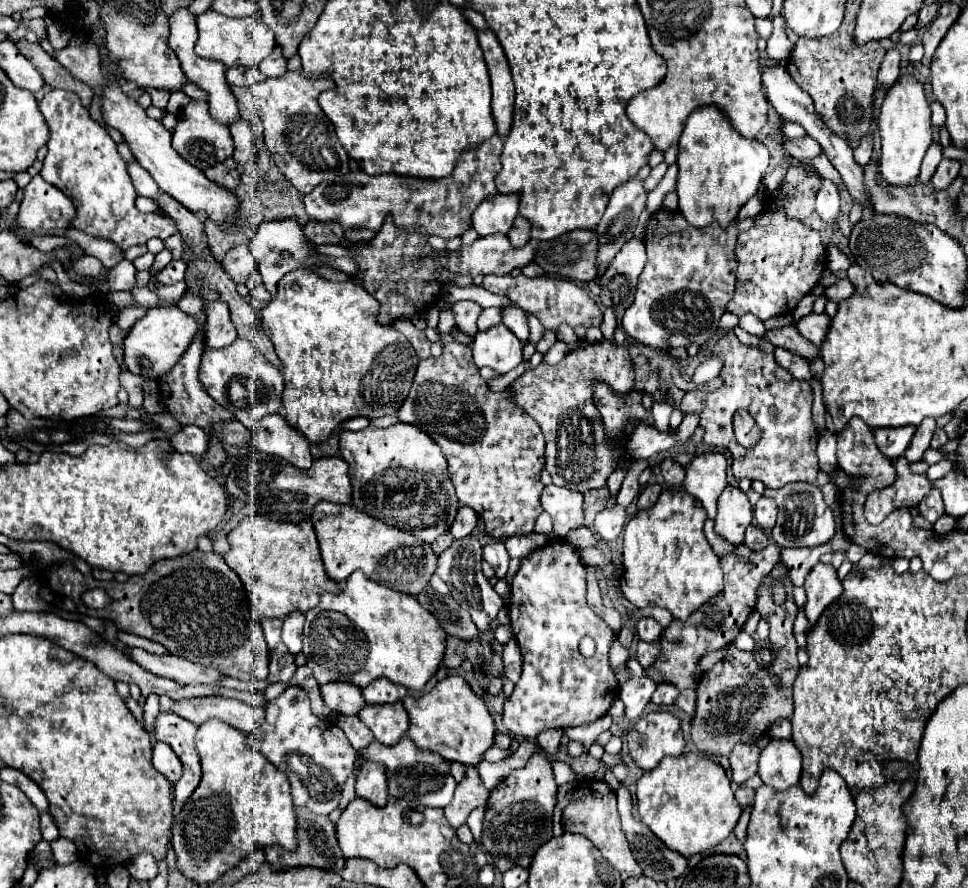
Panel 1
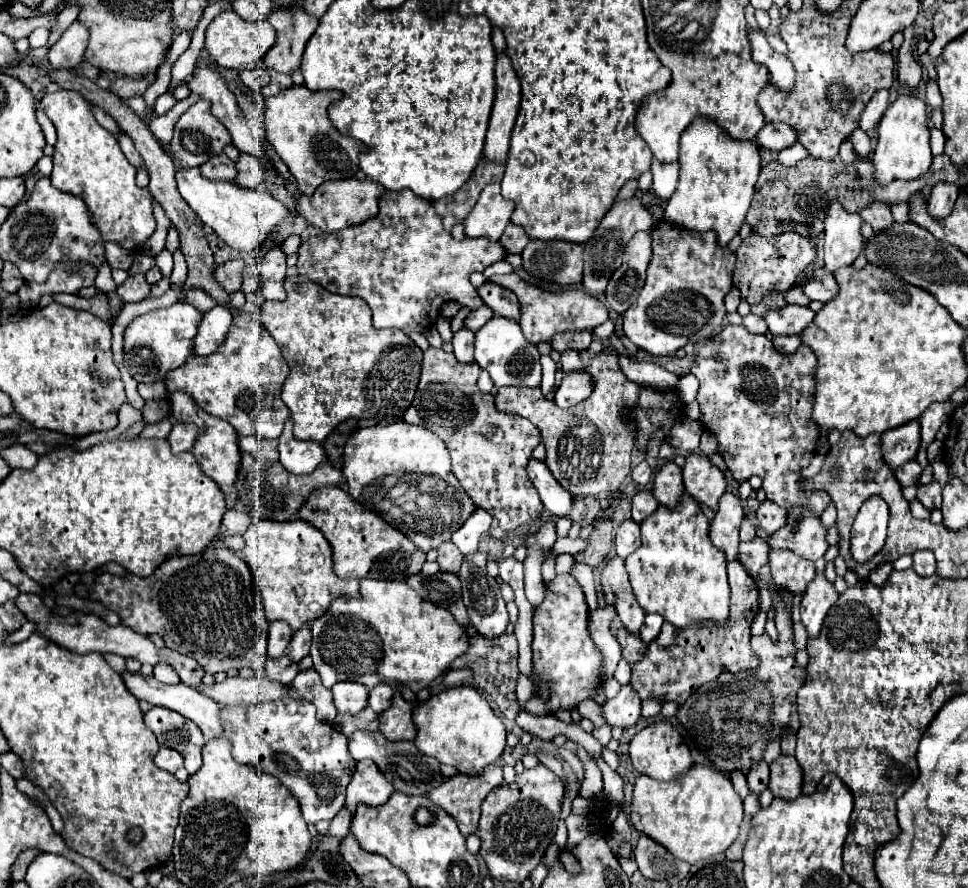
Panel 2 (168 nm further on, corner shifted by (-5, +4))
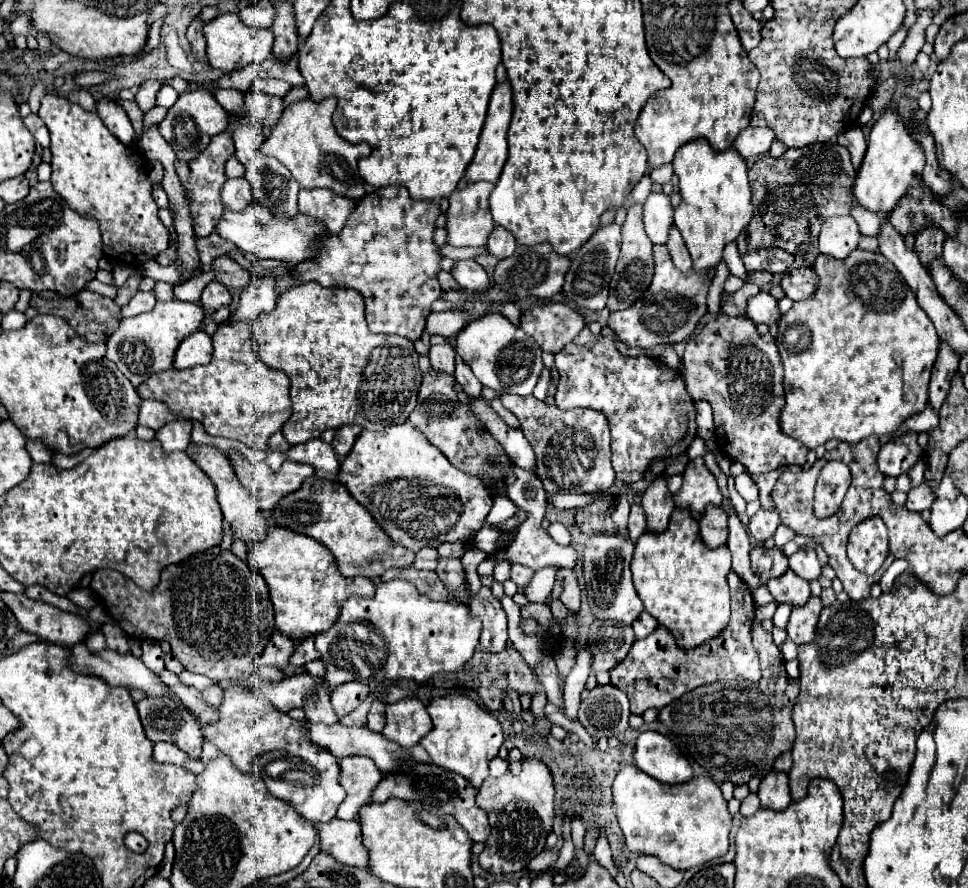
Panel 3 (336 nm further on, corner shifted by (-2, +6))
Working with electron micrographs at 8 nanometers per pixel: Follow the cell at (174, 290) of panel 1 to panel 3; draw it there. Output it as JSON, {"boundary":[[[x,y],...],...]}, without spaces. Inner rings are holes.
{"boundary":[[[186,90],[178,96],[176,104],[168,110],[166,120],[160,124],[160,134],[166,138],[166,142],[174,148],[176,158],[190,162],[194,160],[210,142],[212,136],[218,132],[224,132],[230,124],[230,114],[216,102],[214,94],[208,90]]]}

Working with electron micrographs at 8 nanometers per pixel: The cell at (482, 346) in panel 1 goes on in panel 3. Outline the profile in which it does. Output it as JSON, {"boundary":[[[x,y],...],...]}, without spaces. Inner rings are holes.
{"boundary":[[[486,314],[472,320],[456,334],[456,352],[472,368],[482,386],[492,388],[496,394],[512,392],[518,396],[532,394],[542,372],[542,350],[522,328],[516,328],[502,314]]]}

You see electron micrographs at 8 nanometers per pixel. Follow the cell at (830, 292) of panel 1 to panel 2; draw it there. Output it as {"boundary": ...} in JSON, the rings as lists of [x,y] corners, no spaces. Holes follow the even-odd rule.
{"boundary":[[[815,268],[813,270],[815,274],[815,280],[807,282],[803,286],[803,292],[811,298],[811,300],[819,300],[819,302],[829,302],[831,298],[835,298],[835,294],[839,294],[837,290],[837,284],[835,284],[835,278],[825,272],[823,268]]]}

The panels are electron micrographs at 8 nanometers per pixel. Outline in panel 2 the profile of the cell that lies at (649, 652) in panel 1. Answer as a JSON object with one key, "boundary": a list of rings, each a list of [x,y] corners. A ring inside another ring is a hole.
{"boundary":[[[619,630],[617,632],[617,640],[621,642],[623,646],[623,658],[629,660],[629,662],[637,662],[639,658],[643,658],[645,650],[647,650],[647,644],[639,638],[639,636],[633,636],[625,630]]]}

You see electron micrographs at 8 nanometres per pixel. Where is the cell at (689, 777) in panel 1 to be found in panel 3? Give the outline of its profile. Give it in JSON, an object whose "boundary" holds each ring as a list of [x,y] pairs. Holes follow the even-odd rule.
{"boundary":[[[634,764],[624,766],[612,784],[614,814],[618,818],[626,848],[632,854],[656,856],[662,864],[686,872],[728,852],[732,816],[720,786],[712,778],[692,778],[688,784],[660,784]]]}

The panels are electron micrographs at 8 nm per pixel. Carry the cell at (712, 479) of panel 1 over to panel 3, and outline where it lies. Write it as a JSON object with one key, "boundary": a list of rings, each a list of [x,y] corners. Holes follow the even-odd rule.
{"boundary":[[[702,458],[688,462],[684,470],[684,484],[674,494],[676,508],[688,508],[694,514],[702,514],[708,504],[722,504],[722,494],[714,474],[706,468]]]}

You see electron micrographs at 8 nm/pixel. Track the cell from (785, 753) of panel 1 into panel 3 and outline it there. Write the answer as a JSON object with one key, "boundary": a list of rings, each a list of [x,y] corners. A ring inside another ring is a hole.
{"boundary":[[[770,772],[764,776],[758,788],[758,798],[762,808],[770,810],[784,810],[792,802],[790,788],[788,788],[788,776],[784,772]]]}

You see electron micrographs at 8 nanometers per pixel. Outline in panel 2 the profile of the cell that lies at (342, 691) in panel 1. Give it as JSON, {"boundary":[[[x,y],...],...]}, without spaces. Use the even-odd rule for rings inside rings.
{"boundary":[[[339,682],[331,688],[337,712],[357,714],[367,706],[369,690],[365,686],[355,686],[355,682]]]}

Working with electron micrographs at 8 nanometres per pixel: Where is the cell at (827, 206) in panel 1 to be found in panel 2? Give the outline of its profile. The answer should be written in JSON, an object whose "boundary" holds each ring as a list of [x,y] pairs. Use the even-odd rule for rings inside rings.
{"boundary":[[[839,202],[827,208],[825,218],[825,270],[835,270],[851,266],[859,256],[863,246],[861,236],[863,218],[859,214],[847,212]]]}

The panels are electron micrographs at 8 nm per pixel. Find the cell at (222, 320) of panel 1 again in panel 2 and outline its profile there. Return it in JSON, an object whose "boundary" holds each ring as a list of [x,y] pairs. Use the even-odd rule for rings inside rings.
{"boundary":[[[213,306],[209,312],[205,312],[195,338],[195,354],[207,356],[217,352],[217,348],[223,344],[223,338],[227,338],[231,330],[231,322],[233,314],[225,306]]]}

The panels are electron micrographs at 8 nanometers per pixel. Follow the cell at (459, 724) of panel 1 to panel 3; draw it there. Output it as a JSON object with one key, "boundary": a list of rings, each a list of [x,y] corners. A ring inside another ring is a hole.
{"boundary":[[[460,692],[434,698],[428,704],[428,714],[432,718],[434,730],[420,740],[422,748],[430,754],[434,764],[464,776],[474,788],[480,788],[480,784],[488,778],[488,762],[498,754],[504,742],[500,722]]]}

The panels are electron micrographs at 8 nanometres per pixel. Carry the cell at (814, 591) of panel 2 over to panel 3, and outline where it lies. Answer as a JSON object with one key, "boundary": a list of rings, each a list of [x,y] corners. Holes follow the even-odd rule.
{"boundary":[[[810,598],[808,604],[794,608],[786,626],[788,632],[788,640],[792,640],[796,646],[800,644],[808,644],[814,640],[816,634],[816,624],[818,624],[818,616],[822,610],[822,602],[820,598]]]}

